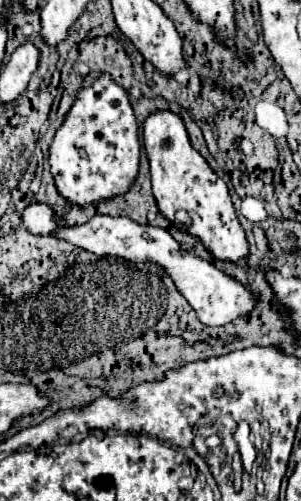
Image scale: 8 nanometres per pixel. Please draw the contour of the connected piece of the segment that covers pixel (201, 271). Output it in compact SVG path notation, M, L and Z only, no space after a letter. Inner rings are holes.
M31 204L23 210L23 224L33 234L53 234L63 240L69 240L71 244L89 250L97 256L117 256L129 262L153 262L159 264L175 282L179 292L185 296L185 300L191 304L191 308L197 312L199 320L211 327L223 326L238 317L247 315L255 306L255 298L251 292L235 282L231 276L217 270L211 262L201 260L197 256L191 256L181 250L181 246L173 240L173 236L163 228L153 228L147 224L137 224L131 218L113 218L95 214L87 224L75 226L75 228L61 228L57 224L57 218L47 204Z

